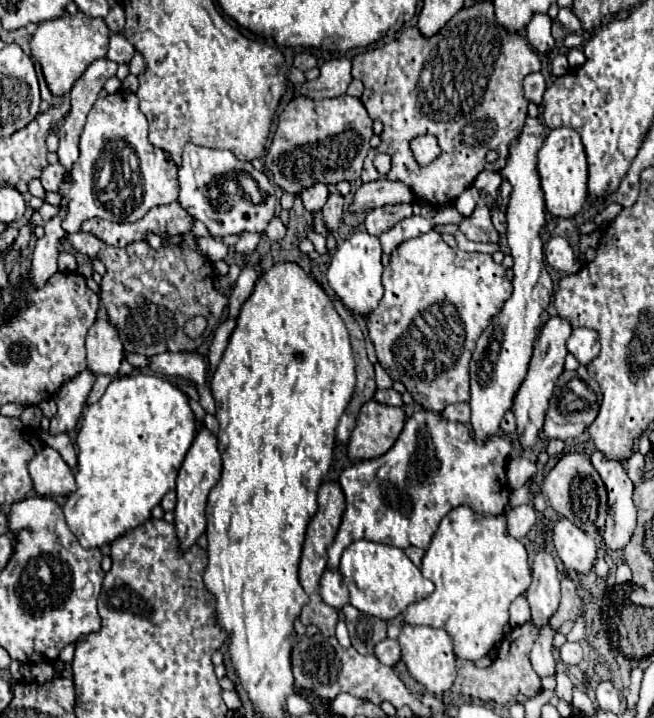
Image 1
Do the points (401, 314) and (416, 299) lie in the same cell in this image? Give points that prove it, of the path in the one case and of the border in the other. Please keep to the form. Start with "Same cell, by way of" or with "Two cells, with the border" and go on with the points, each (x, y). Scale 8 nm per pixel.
Same cell, by way of (410, 308)

